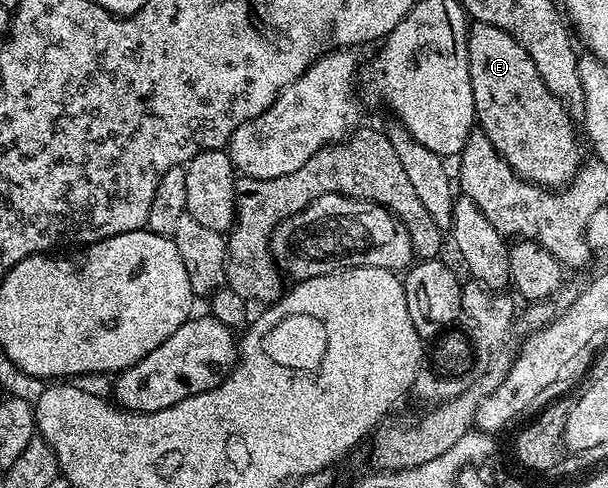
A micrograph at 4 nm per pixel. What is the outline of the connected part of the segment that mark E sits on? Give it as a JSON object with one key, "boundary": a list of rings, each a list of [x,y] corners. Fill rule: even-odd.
{"boundary":[[[473,21],[469,25],[470,33],[464,36],[464,47],[468,58],[468,74],[472,82],[472,98],[474,99],[474,114],[477,127],[488,138],[488,142],[512,166],[512,170],[520,178],[538,184],[541,188],[559,189],[566,187],[571,178],[578,173],[578,136],[574,133],[574,124],[567,105],[548,90],[544,78],[536,70],[536,62],[500,26],[488,26],[488,22]]]}

